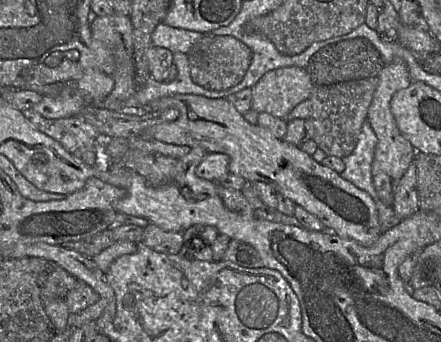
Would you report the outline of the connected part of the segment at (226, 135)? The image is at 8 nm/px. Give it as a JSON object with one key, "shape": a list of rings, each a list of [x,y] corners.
{"shape":[[[177,94],[163,97],[153,102],[147,109],[131,109],[132,111],[163,111],[167,108],[176,108],[180,111],[179,117],[170,122],[154,125],[145,131],[145,136],[161,142],[186,145],[191,148],[201,147],[208,153],[223,153],[229,159],[229,173],[241,176],[247,182],[265,182],[271,185],[276,193],[289,198],[296,205],[315,215],[325,228],[342,238],[354,240],[361,245],[373,244],[381,235],[378,211],[372,197],[364,190],[356,187],[350,181],[341,177],[335,170],[315,161],[311,155],[302,151],[299,146],[278,139],[265,127],[250,124],[237,111],[227,98],[207,98],[196,94]]]}

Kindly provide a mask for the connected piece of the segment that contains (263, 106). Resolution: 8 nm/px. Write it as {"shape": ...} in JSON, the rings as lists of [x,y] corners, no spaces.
{"shape":[[[282,67],[264,74],[252,89],[251,109],[285,119],[314,89],[305,68]]]}

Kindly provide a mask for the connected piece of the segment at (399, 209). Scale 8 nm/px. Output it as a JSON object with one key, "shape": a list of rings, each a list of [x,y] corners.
{"shape":[[[414,161],[409,165],[398,183],[392,207],[402,220],[419,210],[417,167]]]}

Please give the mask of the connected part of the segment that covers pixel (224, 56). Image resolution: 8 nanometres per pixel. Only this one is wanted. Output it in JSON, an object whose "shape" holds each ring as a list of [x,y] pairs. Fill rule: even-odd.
{"shape":[[[233,36],[203,38],[188,54],[192,80],[208,90],[222,91],[242,81],[252,60],[250,48]]]}

